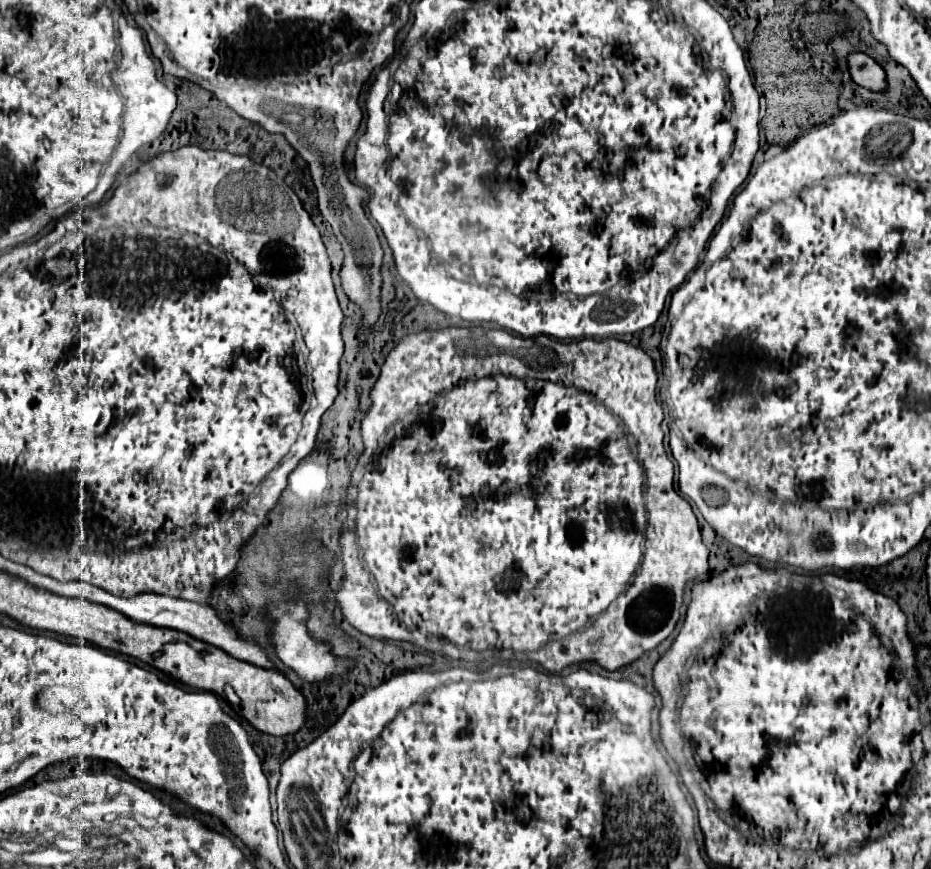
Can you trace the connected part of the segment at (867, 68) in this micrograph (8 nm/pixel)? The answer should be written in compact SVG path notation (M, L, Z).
M854 53L848 59L848 65L850 65L850 75L852 75L854 83L858 83L860 87L870 89L874 93L886 91L886 87L888 87L886 73L884 73L884 69L872 57Z

